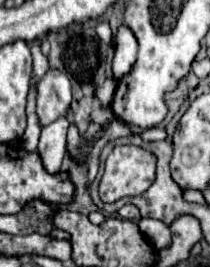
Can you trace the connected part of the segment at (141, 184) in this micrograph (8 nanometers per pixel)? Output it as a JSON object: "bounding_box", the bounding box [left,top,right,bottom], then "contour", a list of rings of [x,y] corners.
{"bounding_box":[100,146,156,202],"contour":[[[116,146],[106,158],[104,174],[100,180],[102,200],[116,202],[124,196],[142,194],[152,182],[156,172],[156,158],[138,146]]]}

